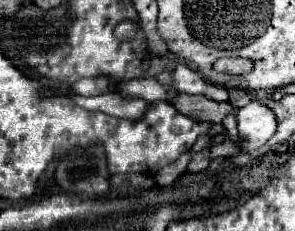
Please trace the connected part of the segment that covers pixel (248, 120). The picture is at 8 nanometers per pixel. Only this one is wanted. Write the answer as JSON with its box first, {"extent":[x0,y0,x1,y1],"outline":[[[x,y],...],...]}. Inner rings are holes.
{"extent":[236,100,278,152],"outline":[[[252,100],[244,108],[240,108],[236,114],[236,120],[238,120],[238,132],[244,138],[244,144],[242,144],[244,152],[258,150],[278,130],[276,114],[258,100]]]}

